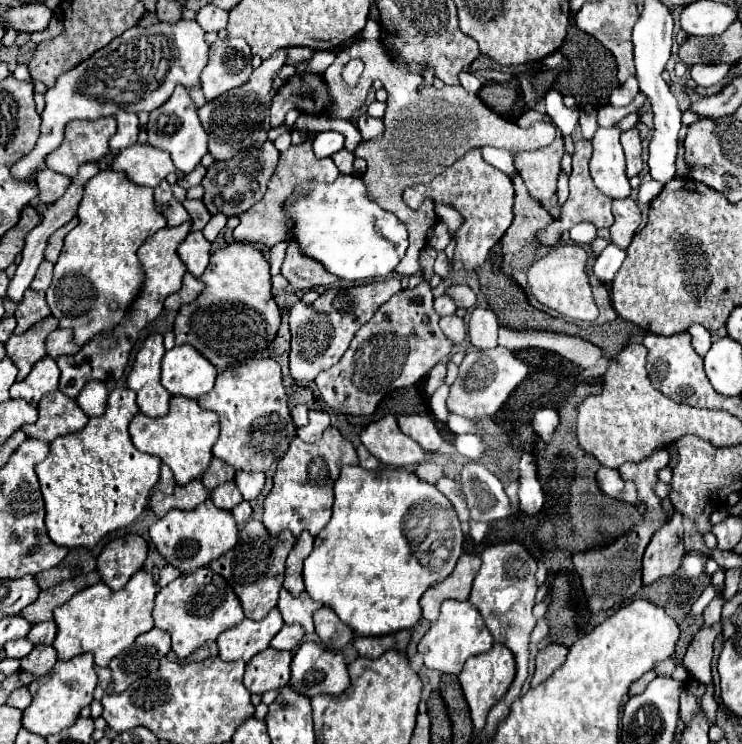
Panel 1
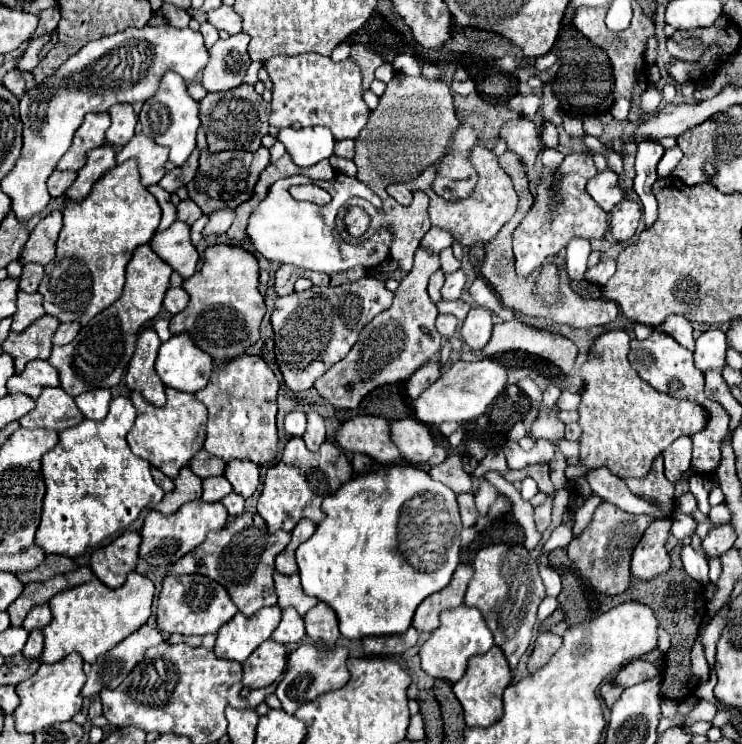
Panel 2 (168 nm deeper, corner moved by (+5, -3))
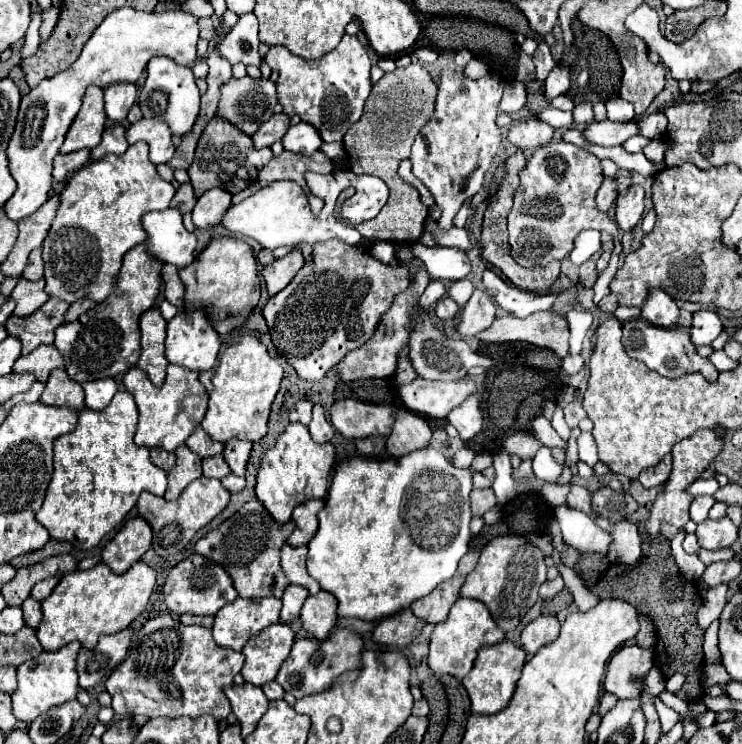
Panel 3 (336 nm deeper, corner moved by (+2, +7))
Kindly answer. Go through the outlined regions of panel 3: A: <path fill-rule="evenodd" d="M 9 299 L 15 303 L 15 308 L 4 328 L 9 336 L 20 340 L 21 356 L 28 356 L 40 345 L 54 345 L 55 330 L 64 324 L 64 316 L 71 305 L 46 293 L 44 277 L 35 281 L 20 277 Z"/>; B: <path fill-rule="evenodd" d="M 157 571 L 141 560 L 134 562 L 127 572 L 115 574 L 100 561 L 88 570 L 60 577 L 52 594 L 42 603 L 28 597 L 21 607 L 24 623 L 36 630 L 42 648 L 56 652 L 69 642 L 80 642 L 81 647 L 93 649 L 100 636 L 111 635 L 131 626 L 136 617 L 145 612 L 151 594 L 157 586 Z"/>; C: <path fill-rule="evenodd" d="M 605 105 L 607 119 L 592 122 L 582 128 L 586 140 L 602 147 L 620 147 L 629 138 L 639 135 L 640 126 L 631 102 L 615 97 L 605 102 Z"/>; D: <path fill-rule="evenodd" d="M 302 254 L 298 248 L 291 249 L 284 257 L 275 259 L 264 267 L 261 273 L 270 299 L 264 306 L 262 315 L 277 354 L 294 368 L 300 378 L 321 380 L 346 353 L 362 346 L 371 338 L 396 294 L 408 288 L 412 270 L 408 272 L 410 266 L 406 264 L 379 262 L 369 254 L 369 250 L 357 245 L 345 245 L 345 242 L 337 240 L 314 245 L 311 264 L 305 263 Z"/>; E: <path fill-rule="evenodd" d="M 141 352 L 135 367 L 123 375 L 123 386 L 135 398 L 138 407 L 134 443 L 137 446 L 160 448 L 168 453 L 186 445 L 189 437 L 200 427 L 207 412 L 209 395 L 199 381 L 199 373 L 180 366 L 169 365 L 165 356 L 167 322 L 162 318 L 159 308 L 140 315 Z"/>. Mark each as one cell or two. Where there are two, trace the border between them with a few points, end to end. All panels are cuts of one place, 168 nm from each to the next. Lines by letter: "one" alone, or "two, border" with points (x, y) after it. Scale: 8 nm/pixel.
A: two, border (51, 297), (27, 315), (13, 315)
B: two, border (41, 603), (41, 619), (36, 630)
C: two, border (635, 118), (623, 121), (607, 119)
D: two, border (305, 263), (283, 288), (270, 297)
E: two, border (168, 364), (163, 384), (160, 386), (156, 386), (139, 367), (134, 367)

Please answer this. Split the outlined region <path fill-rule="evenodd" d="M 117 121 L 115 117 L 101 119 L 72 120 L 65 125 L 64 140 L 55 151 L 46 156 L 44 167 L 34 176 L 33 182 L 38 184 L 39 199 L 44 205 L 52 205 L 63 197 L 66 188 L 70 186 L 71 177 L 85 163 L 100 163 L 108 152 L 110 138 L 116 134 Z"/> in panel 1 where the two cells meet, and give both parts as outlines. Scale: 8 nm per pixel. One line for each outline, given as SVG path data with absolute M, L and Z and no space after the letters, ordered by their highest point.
M102 117L101 119L72 120L65 125L64 140L55 151L46 156L44 167L60 173L65 177L74 177L78 168L85 163L100 163L108 152L110 138L116 134L117 121L115 117Z
M43 167L34 176L33 182L38 184L41 203L49 206L63 197L66 188L70 186L71 177L65 177L60 173L55 173Z

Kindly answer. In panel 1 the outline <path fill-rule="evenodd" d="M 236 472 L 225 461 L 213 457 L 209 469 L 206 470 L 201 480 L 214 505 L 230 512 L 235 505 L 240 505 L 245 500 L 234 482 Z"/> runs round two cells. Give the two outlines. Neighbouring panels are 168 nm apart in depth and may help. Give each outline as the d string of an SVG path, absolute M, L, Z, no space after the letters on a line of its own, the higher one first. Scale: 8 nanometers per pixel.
M213 457L209 469L206 470L201 481L210 494L214 492L214 489L218 488L218 485L233 483L236 472L237 471L230 465L227 465L225 461Z
M235 482L218 485L218 488L214 489L214 492L210 493L209 496L216 507L230 512L235 505L240 505L245 500Z

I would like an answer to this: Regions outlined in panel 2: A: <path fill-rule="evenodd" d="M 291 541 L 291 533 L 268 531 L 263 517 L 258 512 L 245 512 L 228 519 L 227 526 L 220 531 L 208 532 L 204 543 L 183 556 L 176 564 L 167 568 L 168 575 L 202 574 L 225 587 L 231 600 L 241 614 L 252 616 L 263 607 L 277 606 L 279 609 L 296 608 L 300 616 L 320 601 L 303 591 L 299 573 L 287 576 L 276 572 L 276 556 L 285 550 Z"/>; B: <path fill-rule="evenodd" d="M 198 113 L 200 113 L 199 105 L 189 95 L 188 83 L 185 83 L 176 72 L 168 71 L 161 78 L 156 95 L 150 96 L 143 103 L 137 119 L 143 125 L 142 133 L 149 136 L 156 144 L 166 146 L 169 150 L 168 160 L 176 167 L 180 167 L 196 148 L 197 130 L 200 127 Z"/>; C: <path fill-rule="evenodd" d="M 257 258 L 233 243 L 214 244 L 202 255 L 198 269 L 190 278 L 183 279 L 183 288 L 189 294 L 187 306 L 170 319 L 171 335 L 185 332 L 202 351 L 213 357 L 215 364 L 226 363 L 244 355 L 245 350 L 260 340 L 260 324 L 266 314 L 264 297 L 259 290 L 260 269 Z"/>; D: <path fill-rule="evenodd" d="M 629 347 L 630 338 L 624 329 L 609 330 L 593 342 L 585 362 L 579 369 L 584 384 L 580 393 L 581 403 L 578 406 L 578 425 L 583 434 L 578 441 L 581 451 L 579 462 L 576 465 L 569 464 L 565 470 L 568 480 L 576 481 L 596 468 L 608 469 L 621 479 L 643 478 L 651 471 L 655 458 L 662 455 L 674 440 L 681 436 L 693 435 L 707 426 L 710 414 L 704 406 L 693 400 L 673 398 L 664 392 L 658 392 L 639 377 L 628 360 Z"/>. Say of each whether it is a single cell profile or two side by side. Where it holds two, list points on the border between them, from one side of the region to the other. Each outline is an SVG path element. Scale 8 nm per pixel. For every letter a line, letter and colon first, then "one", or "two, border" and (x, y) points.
A: two, border (275, 571), (272, 577), (277, 597), (276, 604)
B: one
C: one
D: one

